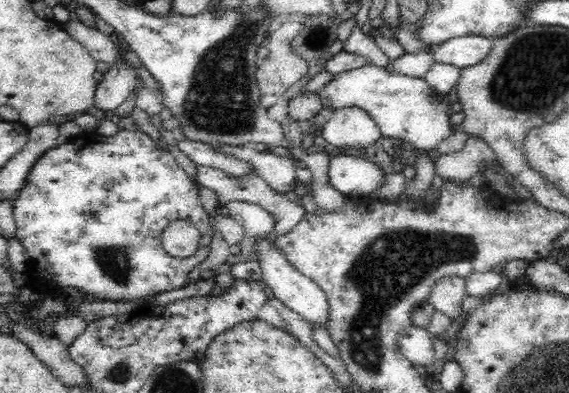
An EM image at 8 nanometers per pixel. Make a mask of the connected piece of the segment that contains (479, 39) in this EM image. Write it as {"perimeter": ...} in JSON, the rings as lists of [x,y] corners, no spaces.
{"perimeter":[[[456,36],[436,45],[434,61],[450,64],[462,70],[479,64],[493,48],[494,38],[490,36]]]}

